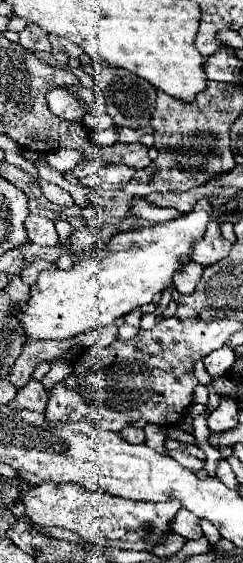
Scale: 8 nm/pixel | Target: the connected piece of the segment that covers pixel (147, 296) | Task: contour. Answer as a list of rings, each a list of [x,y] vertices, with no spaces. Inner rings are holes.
[[[202,198],[192,212],[176,220],[110,236],[102,258],[86,256],[86,260],[74,260],[68,270],[40,272],[38,282],[30,288],[32,300],[18,308],[26,336],[30,340],[68,340],[80,332],[114,324],[134,308],[152,302],[154,294],[162,294],[172,286],[174,272],[192,260],[194,246],[202,240],[208,222],[220,210],[226,210],[226,206],[218,208],[210,198]],[[114,246],[120,250],[114,252]]]

